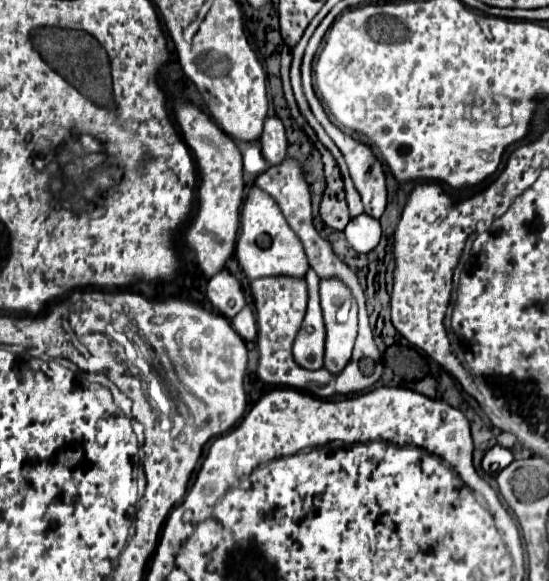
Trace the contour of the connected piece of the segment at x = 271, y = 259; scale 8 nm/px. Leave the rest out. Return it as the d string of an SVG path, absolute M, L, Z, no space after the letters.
M256 185L248 189L242 205L240 237L236 241L236 259L248 279L270 277L270 275L304 277L308 271L308 259L302 241L298 241L298 235L290 229L288 221L282 217L278 203L268 193L262 193Z

